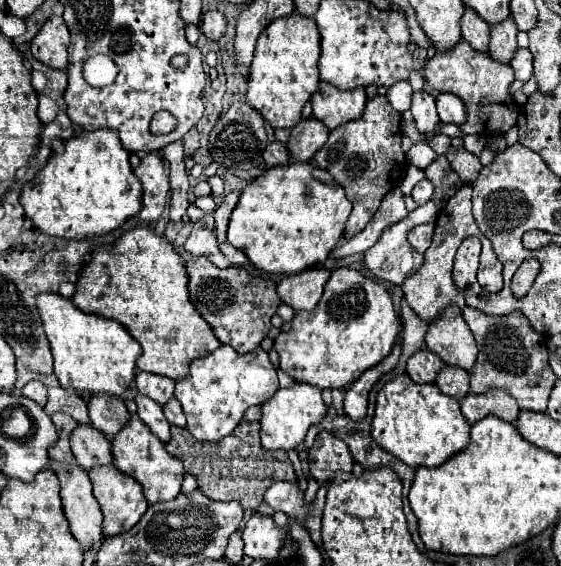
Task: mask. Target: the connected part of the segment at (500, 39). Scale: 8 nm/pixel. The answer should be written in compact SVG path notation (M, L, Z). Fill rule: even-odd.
M506 18L498 24L492 24L490 26L490 48L488 48L488 54L498 60L498 62L504 62L508 64L512 60L512 54L516 52L518 44L516 44L516 24L512 18Z

